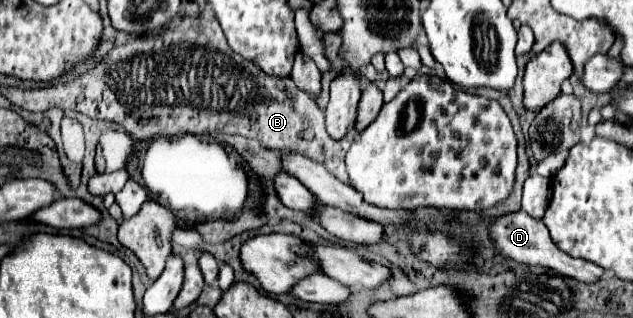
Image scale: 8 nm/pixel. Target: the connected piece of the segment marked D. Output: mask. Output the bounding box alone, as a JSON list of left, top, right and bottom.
[488,211,602,283]

